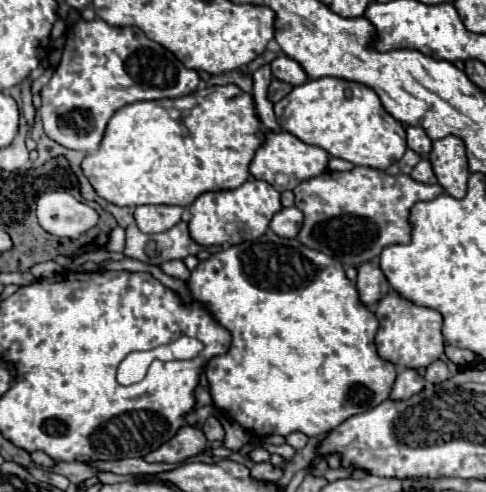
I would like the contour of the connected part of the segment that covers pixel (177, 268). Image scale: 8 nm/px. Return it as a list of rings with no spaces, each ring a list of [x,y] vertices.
[[[181,260],[165,262],[165,264],[161,264],[161,270],[163,270],[165,274],[169,274],[169,276],[175,276],[175,278],[183,280],[183,282],[187,282],[187,280],[189,280],[189,276],[191,276],[191,272],[187,270],[187,266],[185,266]]]

